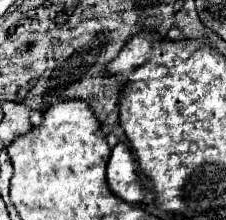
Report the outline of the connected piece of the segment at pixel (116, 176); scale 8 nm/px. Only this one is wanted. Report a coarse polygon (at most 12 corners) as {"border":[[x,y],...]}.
{"border":[[122,142],[112,148],[108,186],[132,204],[144,200],[132,154]]}

